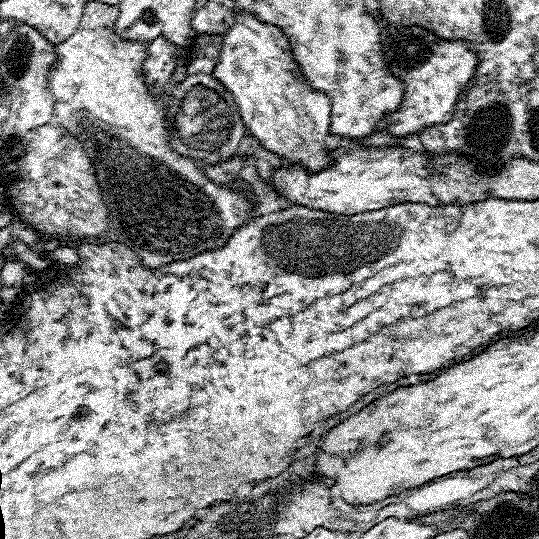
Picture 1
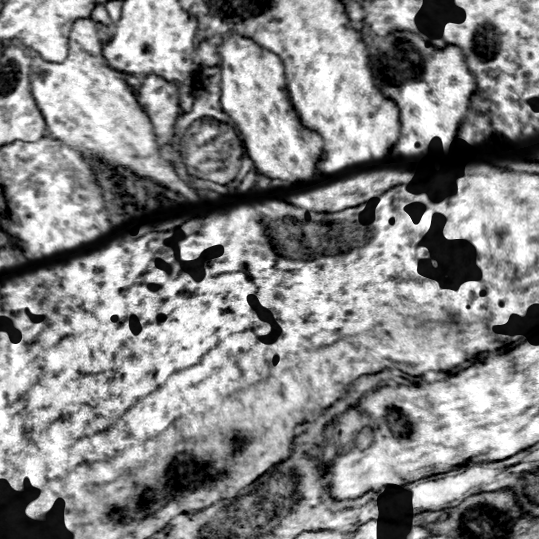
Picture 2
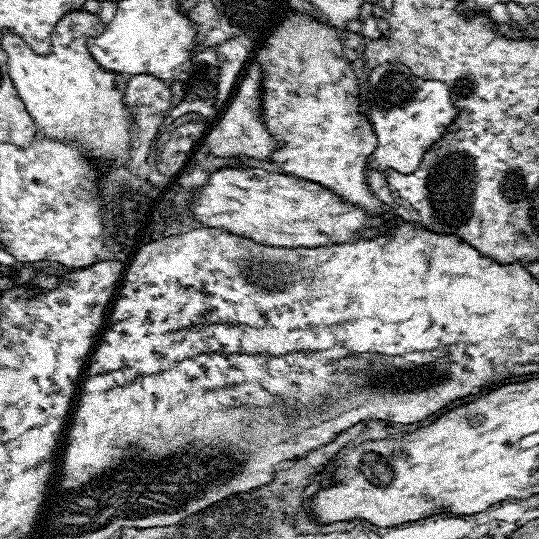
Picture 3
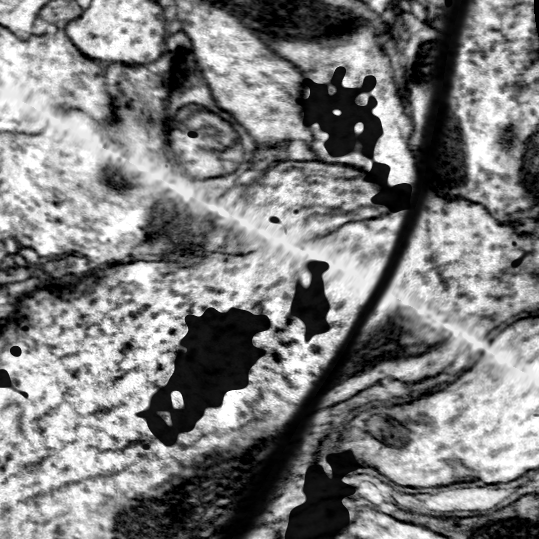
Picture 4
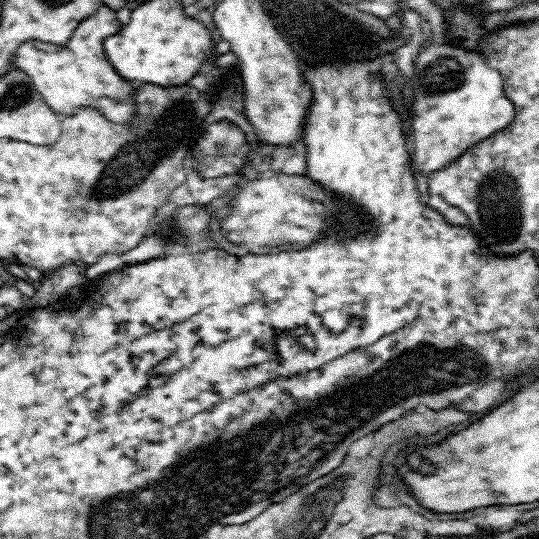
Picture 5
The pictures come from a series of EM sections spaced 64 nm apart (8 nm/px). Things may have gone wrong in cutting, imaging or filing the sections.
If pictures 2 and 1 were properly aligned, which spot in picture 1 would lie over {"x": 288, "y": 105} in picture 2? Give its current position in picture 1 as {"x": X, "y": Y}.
{"x": 291, "y": 76}

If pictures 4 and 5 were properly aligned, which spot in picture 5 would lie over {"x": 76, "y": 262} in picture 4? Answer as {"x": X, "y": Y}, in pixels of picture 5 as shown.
{"x": 76, "y": 271}

